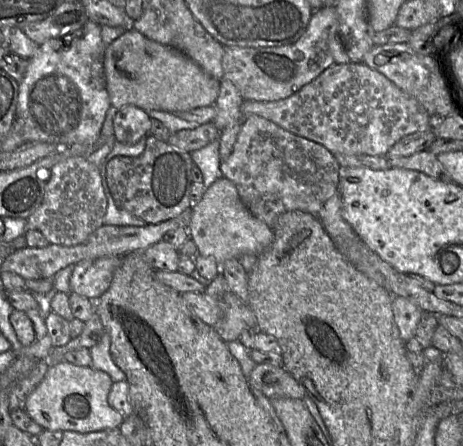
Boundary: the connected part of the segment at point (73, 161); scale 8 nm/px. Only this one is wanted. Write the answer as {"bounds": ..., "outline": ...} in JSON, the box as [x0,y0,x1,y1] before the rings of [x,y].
{"bounds":[25,155,107,246],"outline":[[[85,155],[72,156],[52,167],[44,199],[40,206],[27,218],[25,232],[30,229],[39,230],[50,244],[74,246],[84,242],[92,232],[105,224],[106,212],[107,197],[100,167],[90,162]]]}

